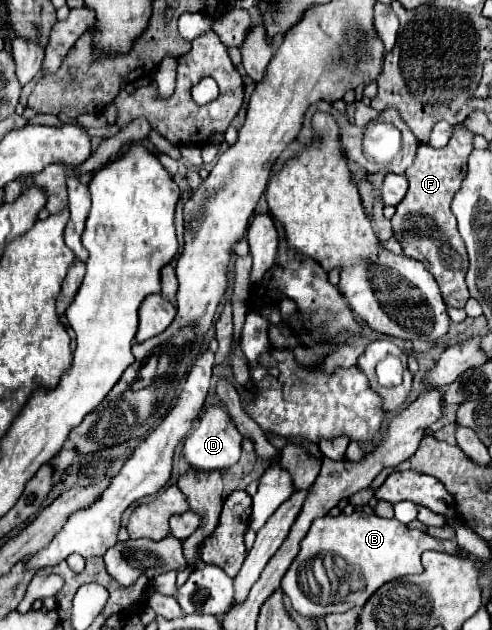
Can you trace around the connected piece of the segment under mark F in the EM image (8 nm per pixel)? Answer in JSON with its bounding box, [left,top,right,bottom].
[391,125,475,307]

